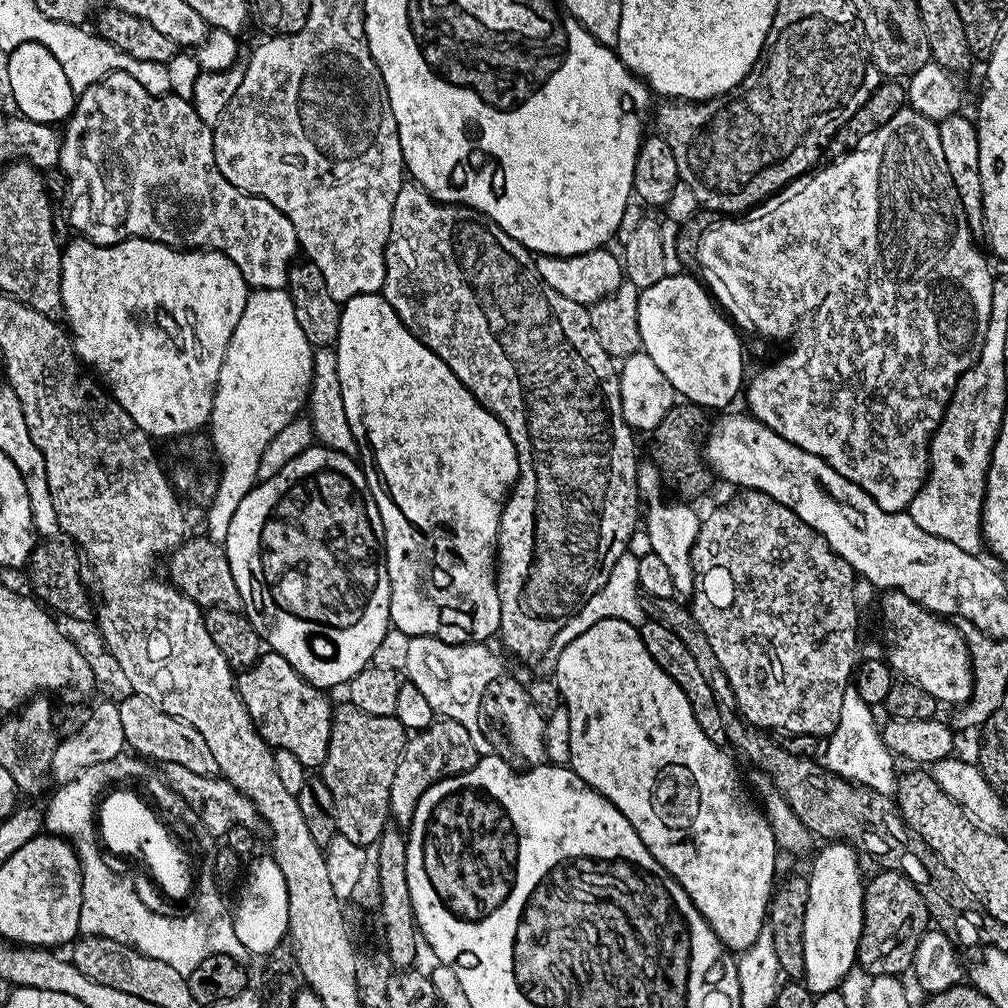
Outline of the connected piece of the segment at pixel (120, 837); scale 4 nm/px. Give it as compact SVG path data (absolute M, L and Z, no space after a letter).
M124 789L107 793L98 808L98 830L105 849L142 860L149 868L147 871L151 879L157 882L161 888L159 891L167 899L177 900L188 896L194 883L189 855L177 846L179 843L172 839L168 828L157 818L155 809L138 795Z

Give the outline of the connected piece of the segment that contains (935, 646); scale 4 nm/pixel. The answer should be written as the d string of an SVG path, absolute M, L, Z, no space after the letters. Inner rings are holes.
M885 591L879 597L879 604L884 619L884 644L888 647L886 659L893 673L922 686L941 705L966 704L972 697L972 660L955 623L926 610L901 592Z

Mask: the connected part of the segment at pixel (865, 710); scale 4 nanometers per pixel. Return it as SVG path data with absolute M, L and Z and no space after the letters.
M849 684L842 698L838 726L825 741L822 762L827 771L836 776L873 789L876 793L890 796L895 793L898 772L894 770L895 755L883 741L879 723L876 724L875 712L871 705L862 701L861 694L854 684Z

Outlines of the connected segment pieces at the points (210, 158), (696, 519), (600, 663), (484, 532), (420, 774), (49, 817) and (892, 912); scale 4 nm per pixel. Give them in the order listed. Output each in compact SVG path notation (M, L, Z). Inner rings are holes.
M111 72L96 84L91 84L85 92L79 93L72 115L68 117L62 128L62 139L60 141L60 163L58 165L61 173L68 180L66 189L66 200L68 196L68 220L77 228L79 235L86 240L92 240L95 244L120 244L123 240L153 240L159 244L165 244L171 248L181 250L207 250L220 252L242 274L242 278L248 283L249 289L258 288L284 288L288 283L288 271L291 270L298 256L298 245L294 226L290 226L290 218L282 214L270 202L266 202L257 196L246 194L238 190L226 178L222 178L222 170L214 162L214 142L212 141L212 128L198 118L191 103L183 100L180 96L155 96L138 82L138 78L130 78L125 72Z
M641 463L636 470L636 484L640 488L640 495L646 501L646 516L648 512L648 545L647 547L654 553L658 554L658 558L662 558L662 562L666 565L666 570L670 570L670 578L674 578L674 590L681 597L691 597L692 589L696 587L696 576L692 572L692 547L698 538L698 530L700 529L701 513L696 513L691 503L679 502L675 504L672 500L663 500L660 497L660 480L662 481L662 473L655 463Z
M604 620L590 627L584 634L574 638L568 646L561 650L560 656L555 660L554 669L556 669L554 679L560 691L562 707L570 714L570 758L568 764L572 771L578 773L581 780L586 781L588 787L605 796L628 819L630 826L634 826L638 838L642 838L646 850L650 850L652 857L680 883L682 890L686 890L686 894L692 899L704 921L712 927L714 934L725 949L739 954L745 948L749 948L758 938L758 934L765 931L766 928L768 902L774 881L777 879L776 855L778 855L778 849L774 830L768 824L768 817L764 815L761 805L757 801L755 804L748 797L748 792L744 789L744 784L740 781L740 776L736 773L731 758L724 753L725 749L721 745L710 742L710 738L706 738L706 734L702 734L702 729L698 727L698 721L694 719L694 710L690 706L686 694L674 682L674 678L670 678L670 674L666 674L666 670L662 670L658 666L658 662L654 662L654 658L650 658L650 650L646 650L646 646L640 641L639 627L630 625L629 622Z
M371 292L370 294L362 294L355 296L349 300L343 301L340 310L340 329L338 330L338 338L334 345L336 361L338 362L338 382L342 382L342 406L346 406L346 422L350 426L350 430L356 439L356 451L358 453L358 463L364 470L364 477L370 486L370 494L374 494L374 502L378 506L378 514L382 518L382 530L384 531L384 557L386 558L386 566L388 567L388 577L390 578L390 621L391 627L402 630L407 636L436 636L440 640L445 640L448 644L483 644L491 641L491 636L495 637L500 630L500 603L498 602L498 590L496 589L496 574L498 571L498 537L500 535L500 516L504 512L504 502L508 499L512 485L516 479L520 477L520 463L518 462L518 454L514 442L510 442L510 434L506 430L506 426L502 426L502 422L498 422L498 418L490 410L486 410L474 398L474 394L470 394L470 390L466 390L466 386L462 386L460 379L454 374L454 370L450 370L450 366L446 366L446 362L442 362L442 358L438 358L438 354L434 354L431 350L417 338L411 330L403 324L396 316L395 310L388 305L383 295Z
M436 718L428 728L409 735L398 762L398 770L394 770L394 783L390 785L388 811L391 819L400 826L409 824L414 818L414 806L418 806L418 798L422 798L430 786L448 776L457 776L470 770L480 758L469 731L460 722Z
M123 752L107 762L98 762L95 766L87 767L76 779L59 785L55 790L50 802L44 806L44 828L47 833L55 836L62 836L72 844L76 855L81 862L81 872L83 874L82 884L82 904L88 904L88 908L137 908L141 899L132 892L128 892L127 887L123 885L117 871L110 868L109 864L102 858L102 853L98 834L93 829L94 817L99 798L111 787L117 784L124 784L126 780L134 778L145 778L145 786L150 792L151 799L163 798L168 796L177 796L167 783L152 772L153 768L147 761L136 757L135 755ZM114 784L114 785L110 785ZM92 824L92 830L90 828ZM127 892L128 894L125 894Z
M880 870L877 873L873 880L869 879L864 885L864 925L856 951L856 962L859 971L868 972L869 977L900 976L911 969L918 942L924 937L924 933L929 931L928 907L924 895L916 889L914 882L910 882L908 876L887 870Z

